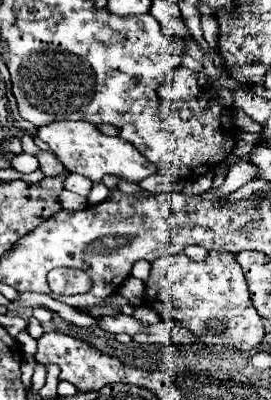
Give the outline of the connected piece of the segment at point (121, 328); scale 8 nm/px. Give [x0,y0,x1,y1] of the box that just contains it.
[96,314,146,336]

